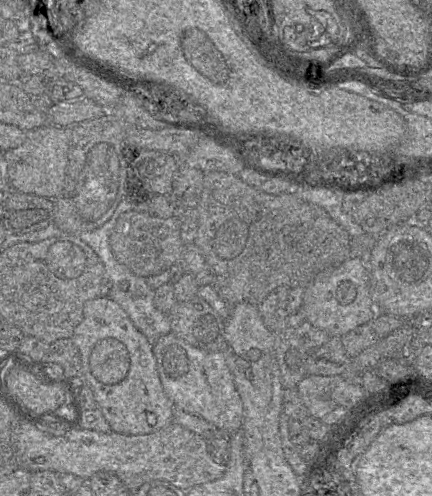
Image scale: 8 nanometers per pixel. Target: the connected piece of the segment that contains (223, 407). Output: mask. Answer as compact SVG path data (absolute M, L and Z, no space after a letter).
M173 332L160 337L152 350L163 389L175 408L198 415L229 434L242 427L242 400L221 351L202 350Z

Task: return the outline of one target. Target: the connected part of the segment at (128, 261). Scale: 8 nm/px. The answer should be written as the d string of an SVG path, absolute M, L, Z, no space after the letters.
M126 211L122 213L113 227L109 244L115 259L134 274L147 278L168 270L179 261L183 246L178 217L160 218L147 211Z

